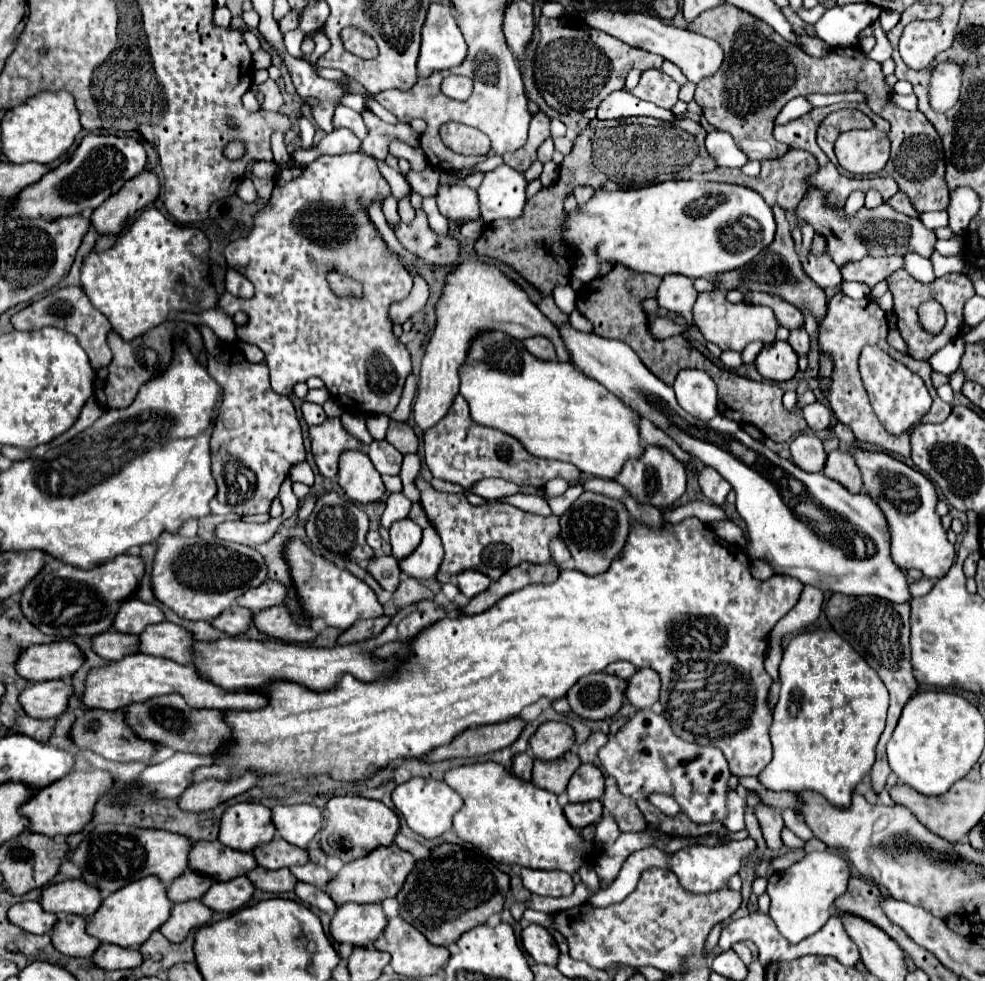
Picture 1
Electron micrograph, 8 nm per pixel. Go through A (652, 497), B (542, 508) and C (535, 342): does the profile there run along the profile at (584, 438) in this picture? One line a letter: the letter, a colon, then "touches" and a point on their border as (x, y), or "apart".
A: touches (631, 459)
B: apart
C: touches (534, 355)

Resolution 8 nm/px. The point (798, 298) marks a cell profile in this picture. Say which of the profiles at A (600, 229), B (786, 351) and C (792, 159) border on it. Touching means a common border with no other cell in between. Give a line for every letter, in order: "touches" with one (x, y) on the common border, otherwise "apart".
A: touches (760, 252)
B: apart
C: touches (783, 208)

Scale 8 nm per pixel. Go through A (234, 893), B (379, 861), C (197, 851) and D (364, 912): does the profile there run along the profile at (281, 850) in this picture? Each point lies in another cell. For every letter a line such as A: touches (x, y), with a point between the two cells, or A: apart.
A: apart
B: apart
C: touches (255, 857)
D: apart

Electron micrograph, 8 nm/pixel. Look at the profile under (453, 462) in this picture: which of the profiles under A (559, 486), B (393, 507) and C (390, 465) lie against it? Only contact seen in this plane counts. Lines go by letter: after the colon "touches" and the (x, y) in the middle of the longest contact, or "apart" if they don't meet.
A: touches (557, 478)
B: apart
C: apart

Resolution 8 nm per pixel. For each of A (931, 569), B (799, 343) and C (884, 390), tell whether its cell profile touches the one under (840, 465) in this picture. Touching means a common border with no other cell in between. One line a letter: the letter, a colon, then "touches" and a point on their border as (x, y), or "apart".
A: touches (858, 468)
B: apart
C: apart

